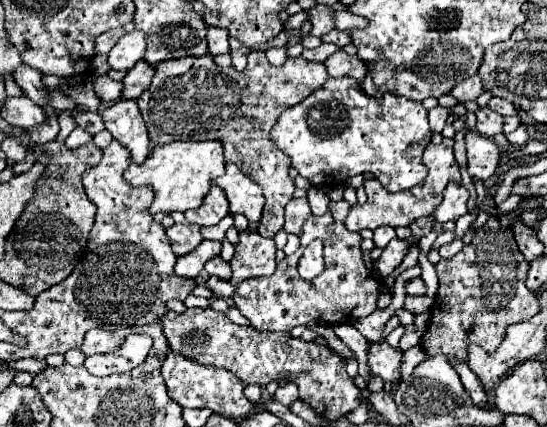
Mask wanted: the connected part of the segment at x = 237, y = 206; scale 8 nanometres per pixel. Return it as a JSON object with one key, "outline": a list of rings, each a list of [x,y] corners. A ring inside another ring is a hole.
{"outline":[[[227,163],[225,175],[217,177],[213,183],[225,191],[231,213],[241,213],[249,221],[261,219],[261,211],[265,203],[263,191],[239,167],[235,167],[235,163]]]}

